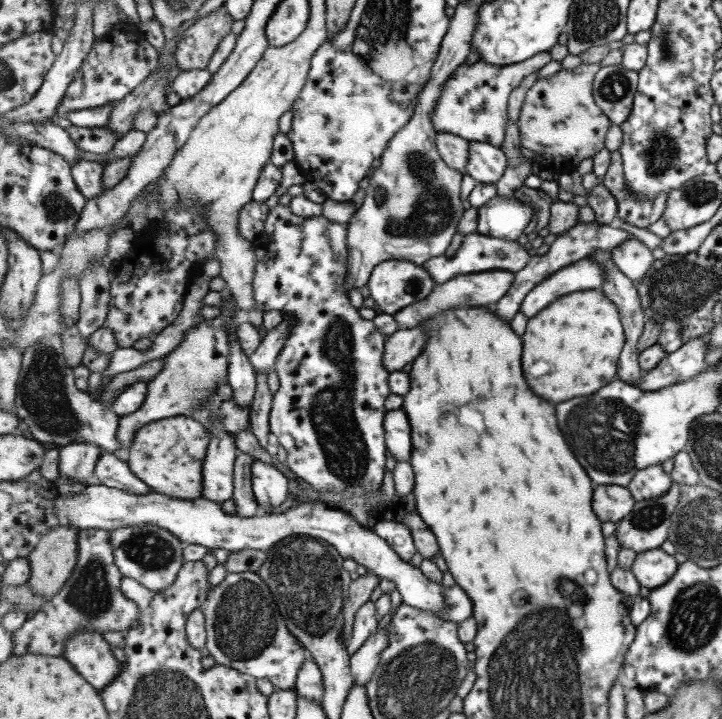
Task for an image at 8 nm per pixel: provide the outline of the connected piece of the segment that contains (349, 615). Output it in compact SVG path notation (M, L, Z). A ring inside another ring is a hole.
M367 571L366 575L359 576L352 581L350 597L347 599L343 610L345 611L345 626L342 630L342 640L345 640L345 643L348 644L348 641L352 639L359 609L371 600L371 594L377 585L379 586L380 580L380 576Z

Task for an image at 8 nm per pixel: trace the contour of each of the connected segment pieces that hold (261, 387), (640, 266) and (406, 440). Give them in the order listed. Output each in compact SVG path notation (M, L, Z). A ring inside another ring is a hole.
M268 373L257 374L257 396L253 402L251 412L250 428L255 433L255 436L260 440L259 444L265 448L266 446L275 442L271 434L270 418L273 410L275 394L271 394L269 384L267 384Z
M633 237L611 250L615 264L635 282L647 276L656 261L653 252L641 240Z
M405 409L393 410L386 414L387 449L397 463L410 462L414 452L413 427Z

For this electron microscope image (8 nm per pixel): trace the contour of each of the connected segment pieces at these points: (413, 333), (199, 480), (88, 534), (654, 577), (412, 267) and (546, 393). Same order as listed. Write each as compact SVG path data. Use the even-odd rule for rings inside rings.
M415 327L395 331L386 342L386 369L391 373L408 369L425 350L429 340L424 328Z
M187 416L163 418L139 430L127 462L153 491L179 499L198 499L204 493L203 462L206 462L210 433L197 419Z
M78 529L79 549L78 565L66 585L18 630L14 632L14 654L47 654L49 656L65 656L64 652L69 640L75 632L91 630L103 634L109 630L129 632L137 628L142 614L138 603L123 592L123 573L114 557L114 546L111 544L111 531L105 529Z
M658 548L638 553L631 569L639 584L652 590L669 582L678 572L679 565L674 555Z
M388 260L374 268L367 285L370 291L370 303L383 314L395 317L398 312L403 310L403 307L425 300L434 291L437 284L438 282L435 282L430 275L430 271L418 263Z
M593 289L567 294L543 310L539 318L531 318L523 340L523 368L531 388L547 400L567 402L577 396L595 394L603 386L617 381L626 330L623 330L617 305L603 290Z

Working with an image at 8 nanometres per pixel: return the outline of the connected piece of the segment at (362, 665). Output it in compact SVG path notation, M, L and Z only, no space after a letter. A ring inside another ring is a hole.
M390 623L384 630L373 633L350 658L351 670L359 686L367 686L379 669L383 651L390 644Z

